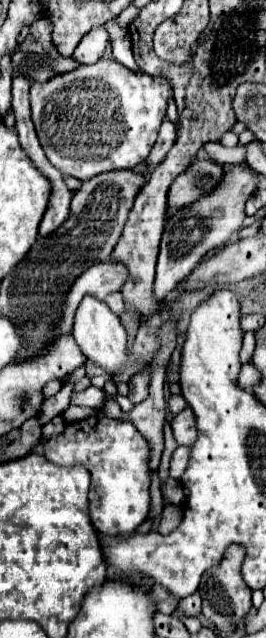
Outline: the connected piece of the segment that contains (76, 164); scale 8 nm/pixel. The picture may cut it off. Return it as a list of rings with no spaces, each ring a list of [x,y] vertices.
[[[105,57],[93,65],[79,65],[69,73],[55,75],[47,83],[33,83],[29,91],[35,131],[47,159],[63,175],[71,175],[79,181],[89,181],[91,177],[105,171],[135,169],[141,165],[149,157],[151,145],[155,145],[155,137],[159,135],[159,125],[165,119],[171,97],[173,89],[165,77],[131,71],[125,65]]]

